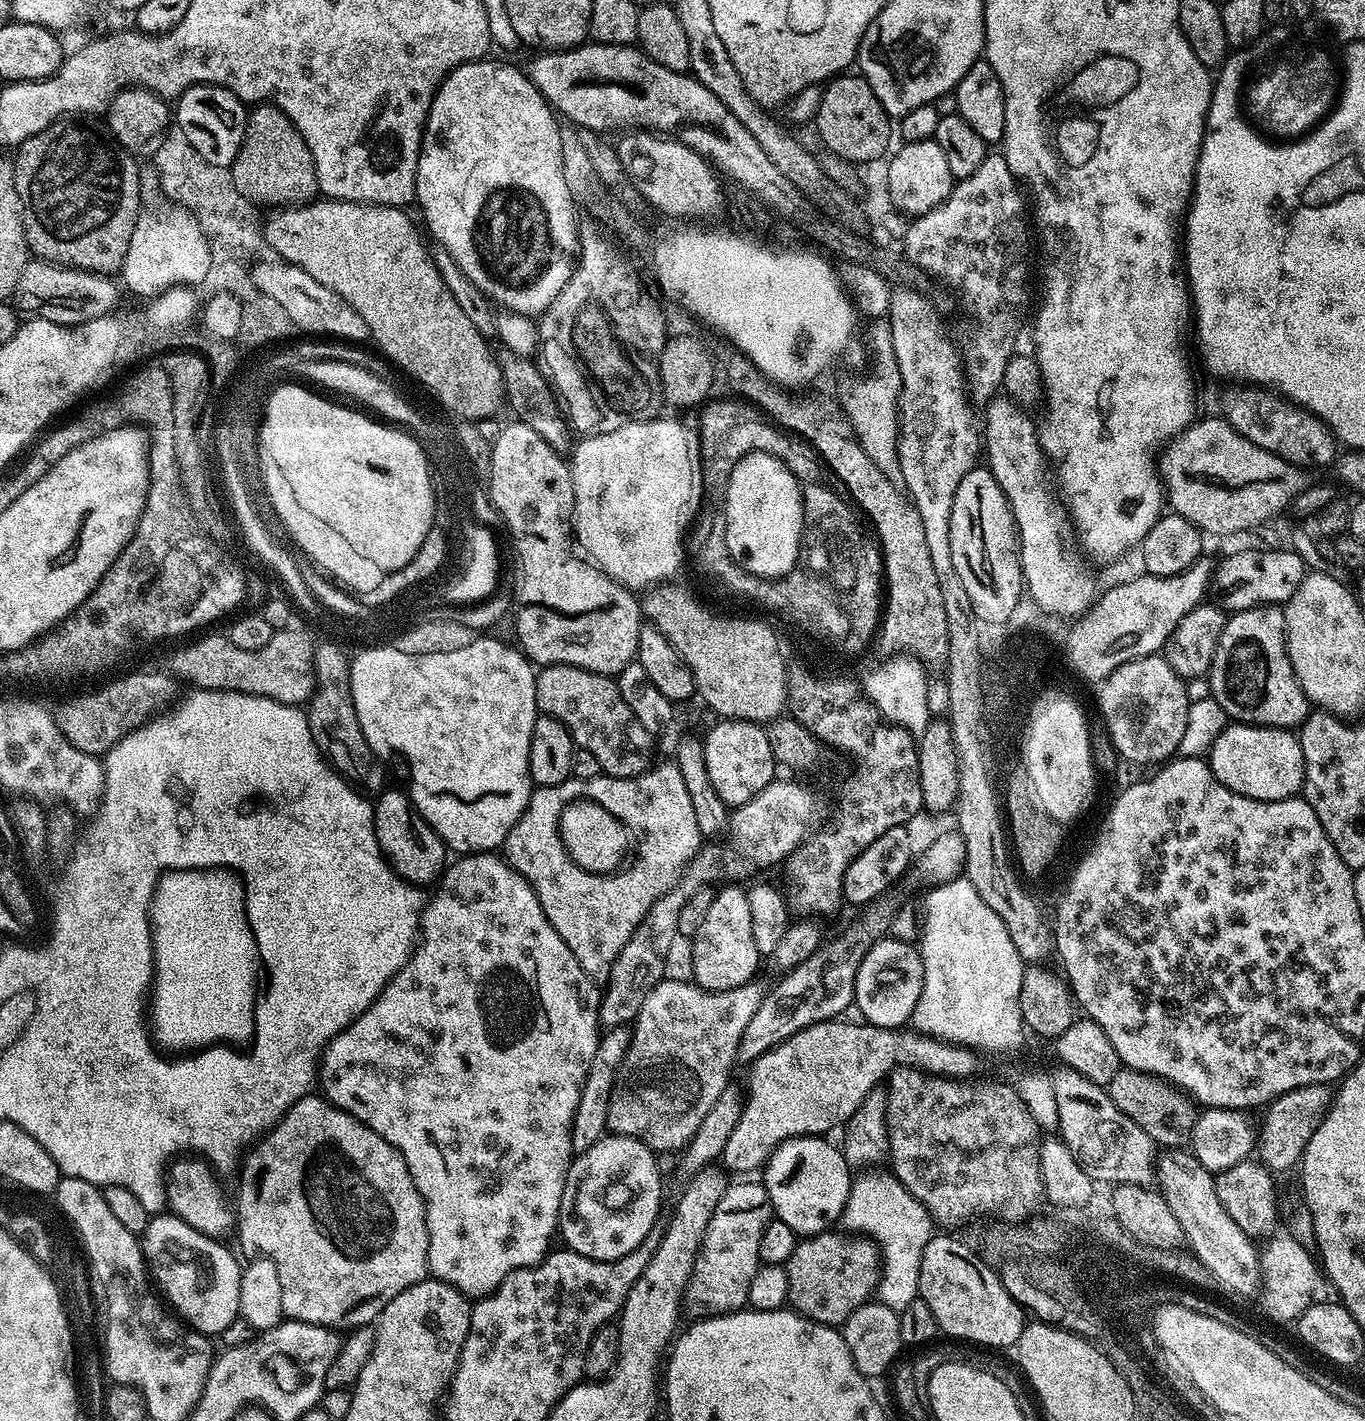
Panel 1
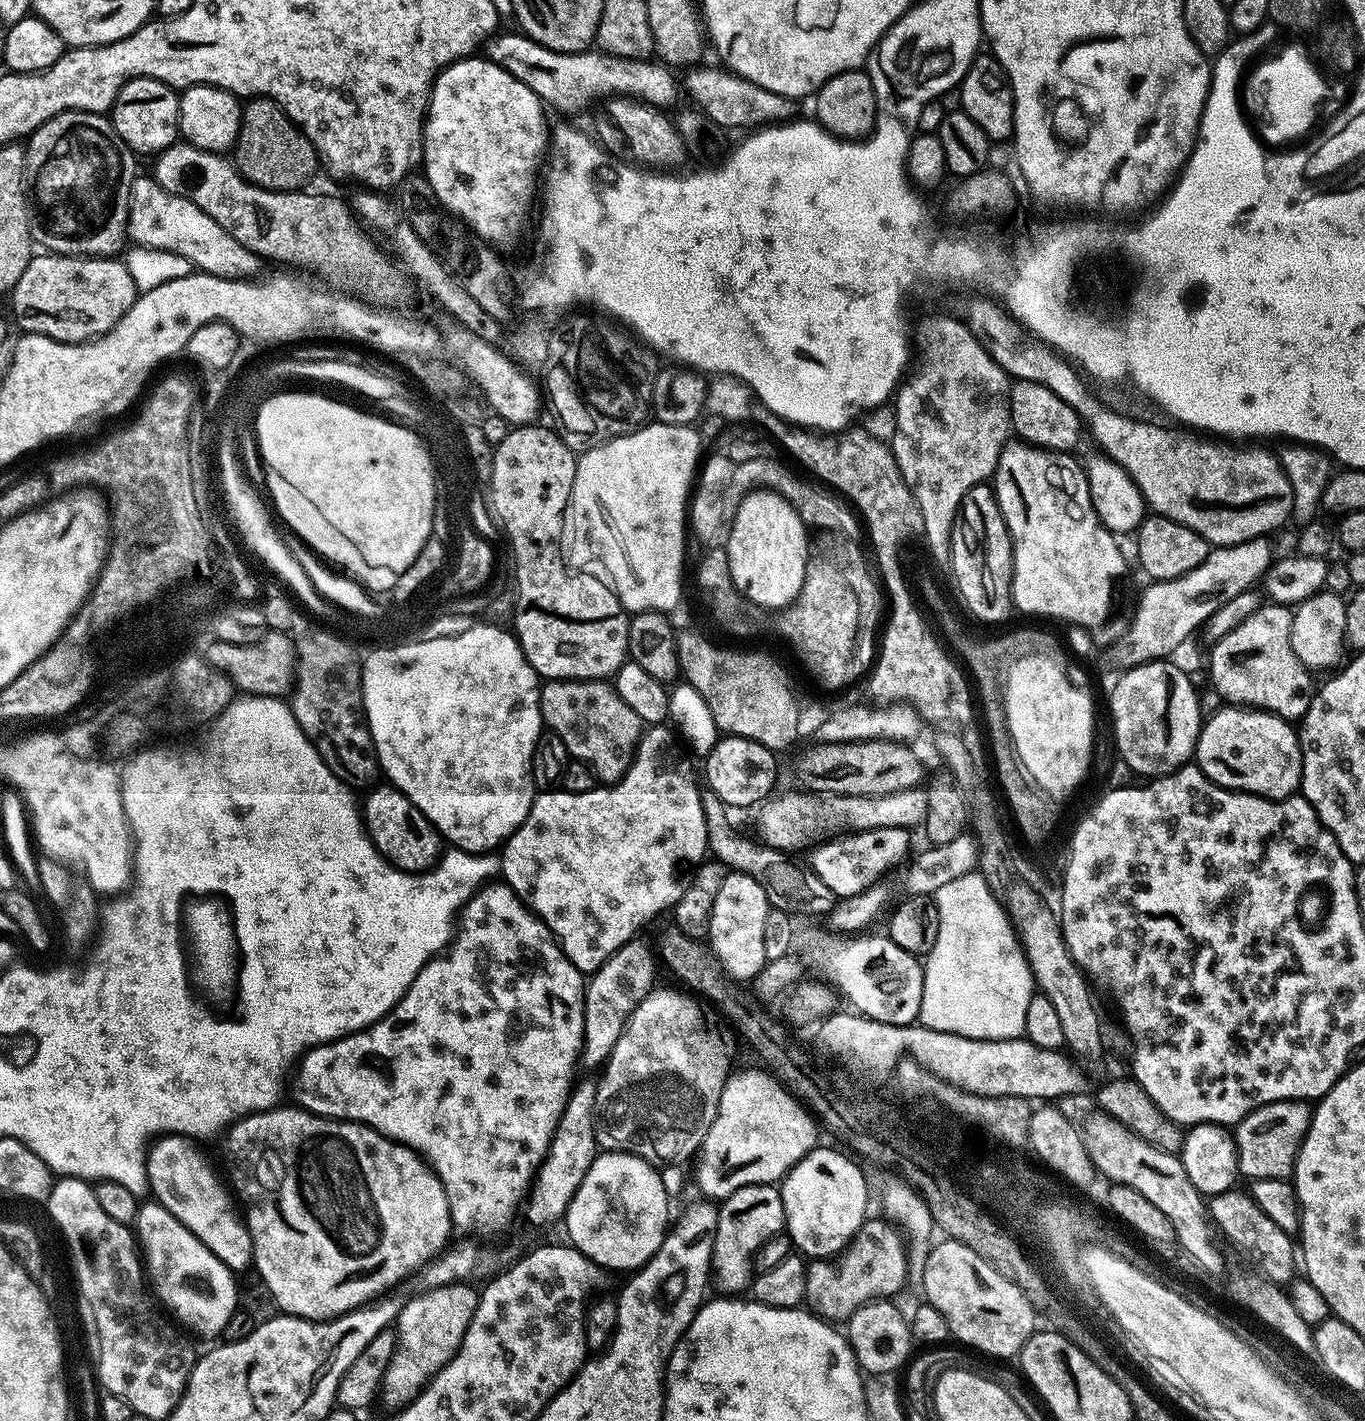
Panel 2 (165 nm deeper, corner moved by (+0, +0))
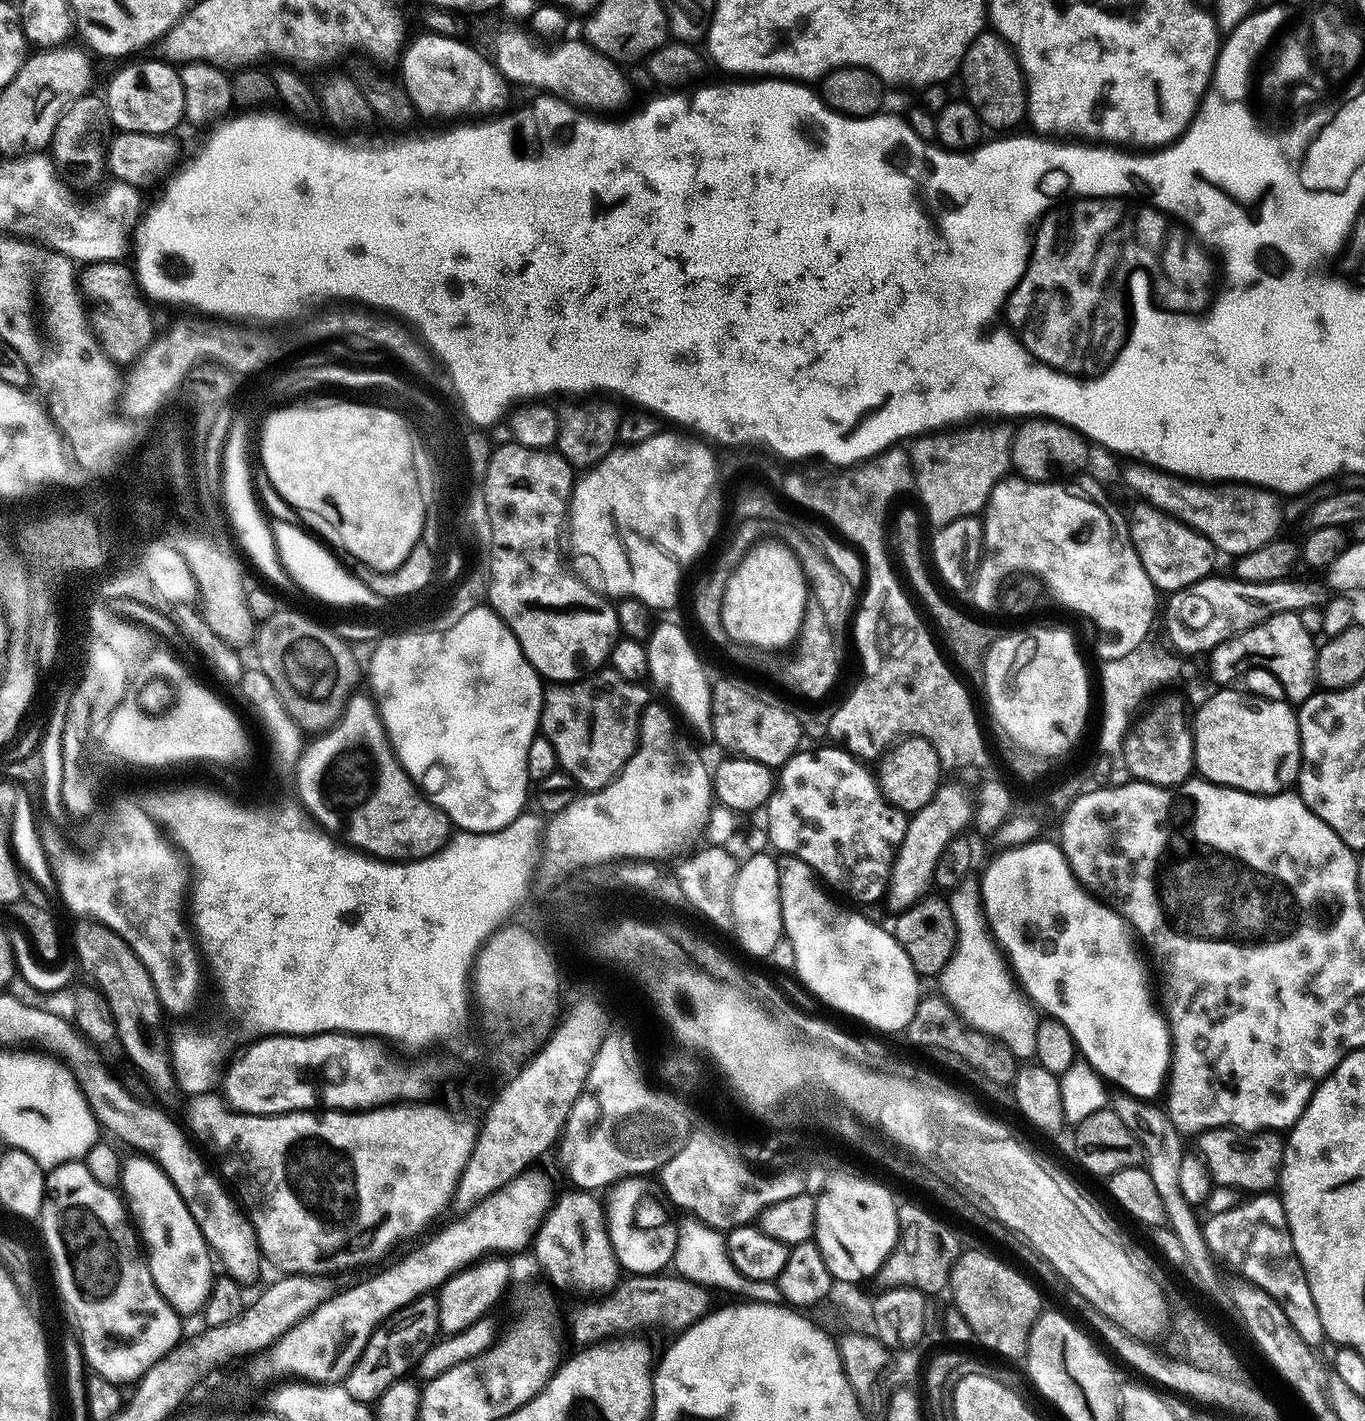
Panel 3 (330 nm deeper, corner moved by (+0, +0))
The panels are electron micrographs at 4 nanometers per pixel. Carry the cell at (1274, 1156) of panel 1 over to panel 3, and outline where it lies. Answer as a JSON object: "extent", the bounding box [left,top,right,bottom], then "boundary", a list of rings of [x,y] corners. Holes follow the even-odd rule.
{"extent":[1198,1127,1286,1194],"boundary":[[[1230,1127],[1208,1128],[1199,1133],[1198,1140],[1198,1155],[1217,1185],[1236,1188],[1246,1194],[1264,1194],[1277,1187],[1286,1143],[1279,1131],[1261,1130],[1245,1134]]]}

